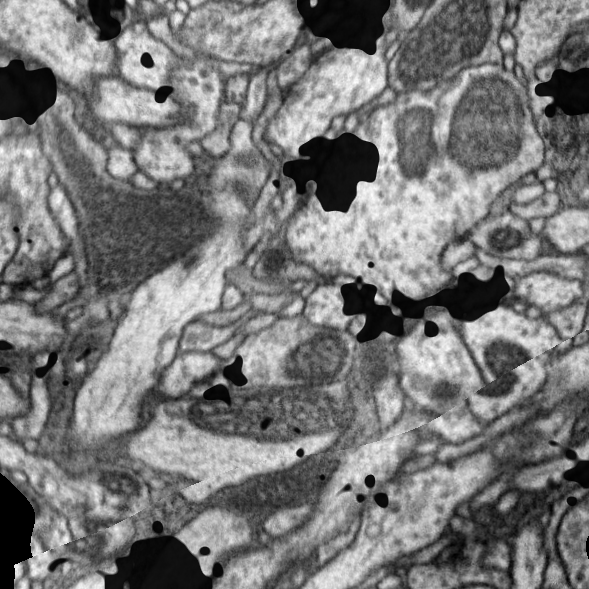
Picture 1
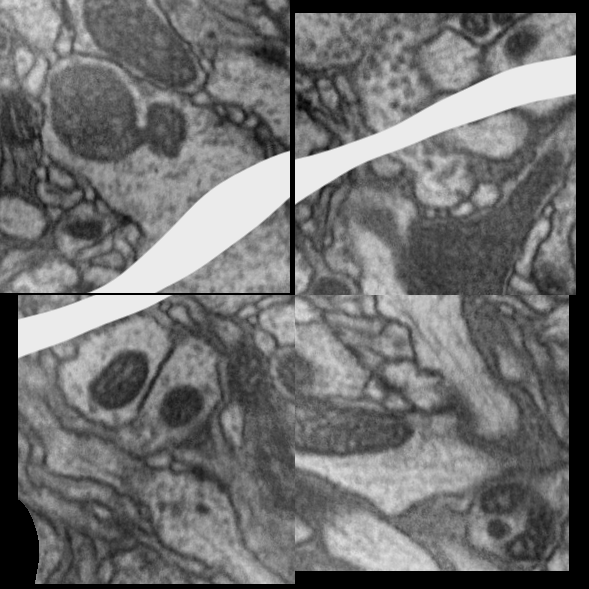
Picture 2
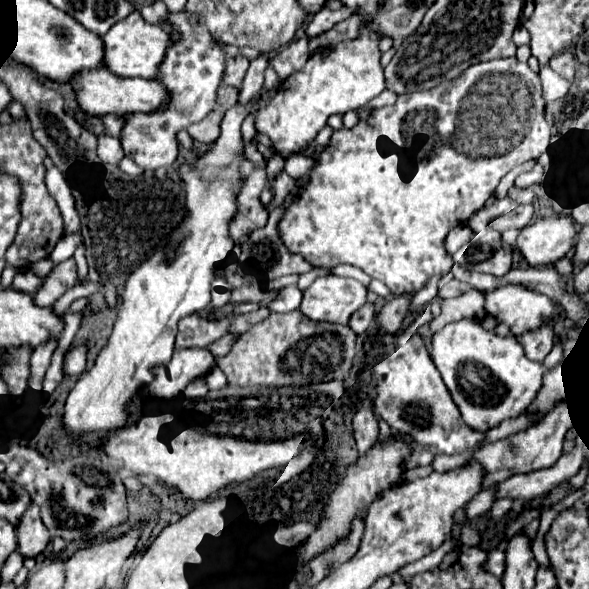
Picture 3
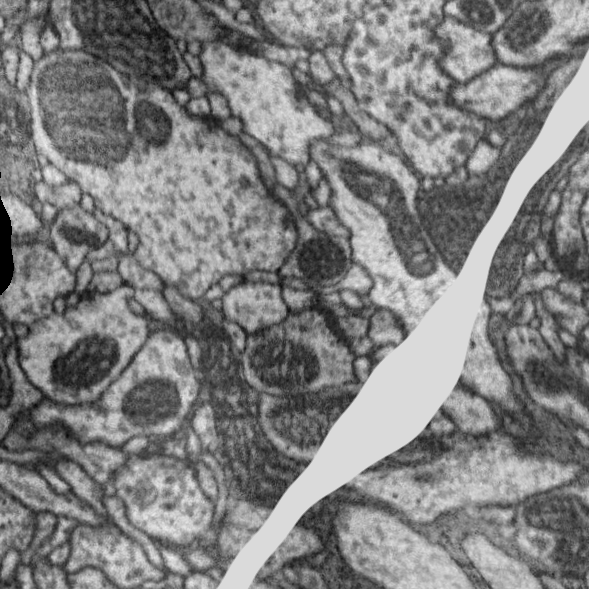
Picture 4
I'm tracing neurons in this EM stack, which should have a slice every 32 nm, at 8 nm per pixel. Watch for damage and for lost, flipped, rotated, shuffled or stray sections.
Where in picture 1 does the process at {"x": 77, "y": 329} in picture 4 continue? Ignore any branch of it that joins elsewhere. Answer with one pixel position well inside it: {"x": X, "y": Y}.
{"x": 520, "y": 356}

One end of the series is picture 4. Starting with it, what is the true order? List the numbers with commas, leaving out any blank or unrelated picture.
4, 2, 3, 1

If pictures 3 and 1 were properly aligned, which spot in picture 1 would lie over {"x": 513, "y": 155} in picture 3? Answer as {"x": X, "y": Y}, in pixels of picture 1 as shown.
{"x": 511, "y": 168}

